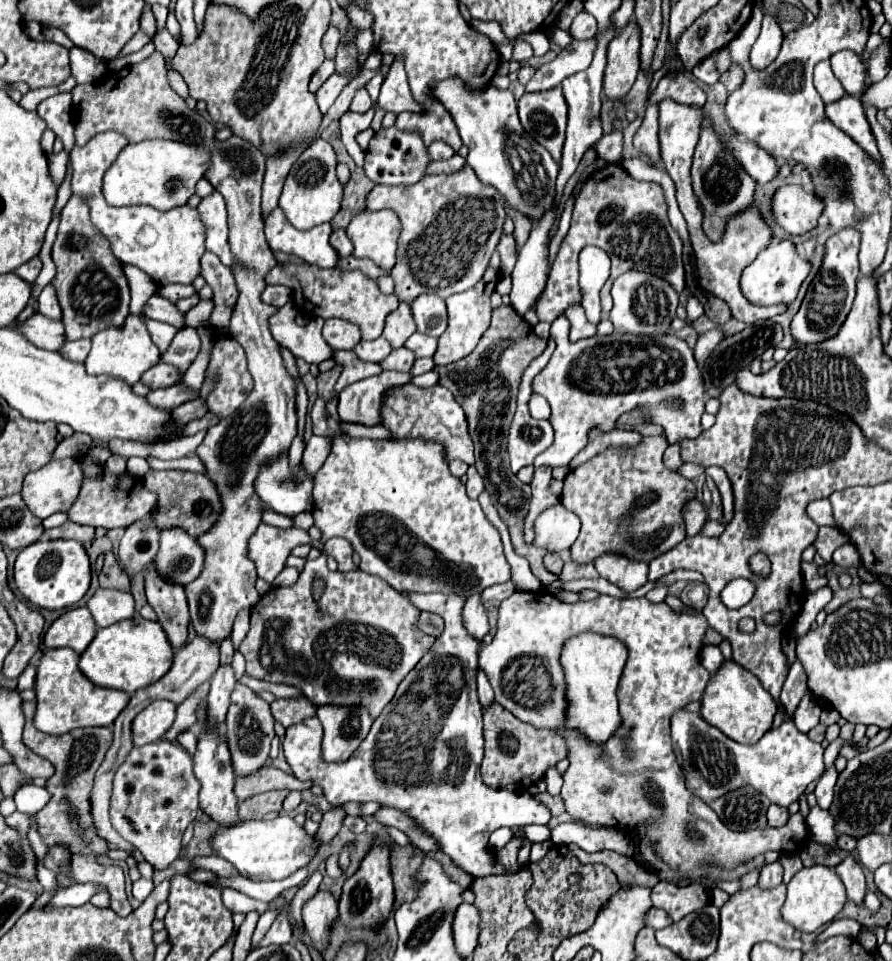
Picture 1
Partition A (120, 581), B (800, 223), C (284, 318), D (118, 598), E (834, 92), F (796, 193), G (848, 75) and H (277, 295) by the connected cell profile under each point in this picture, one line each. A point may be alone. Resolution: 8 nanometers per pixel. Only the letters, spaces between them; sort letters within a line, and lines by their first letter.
A
B F
C
D
E
G
H

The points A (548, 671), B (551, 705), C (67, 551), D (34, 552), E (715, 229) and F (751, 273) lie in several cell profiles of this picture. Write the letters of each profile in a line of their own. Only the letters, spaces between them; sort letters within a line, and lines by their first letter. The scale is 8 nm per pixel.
A B
C D
E
F

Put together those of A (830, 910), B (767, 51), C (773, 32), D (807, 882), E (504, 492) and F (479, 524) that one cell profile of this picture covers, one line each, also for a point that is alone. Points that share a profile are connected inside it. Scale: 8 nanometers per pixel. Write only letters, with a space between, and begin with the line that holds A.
A D
B C
E
F

